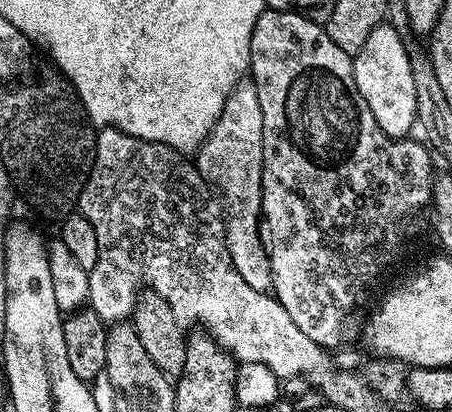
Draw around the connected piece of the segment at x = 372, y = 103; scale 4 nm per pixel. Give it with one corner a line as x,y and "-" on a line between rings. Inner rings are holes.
381,23
370,31
366,43
352,58
354,83
370,107
370,115
378,122
378,127
391,137
408,137
412,128
417,128
416,92
414,91
414,71
410,71
409,46
404,45
401,30
391,23

